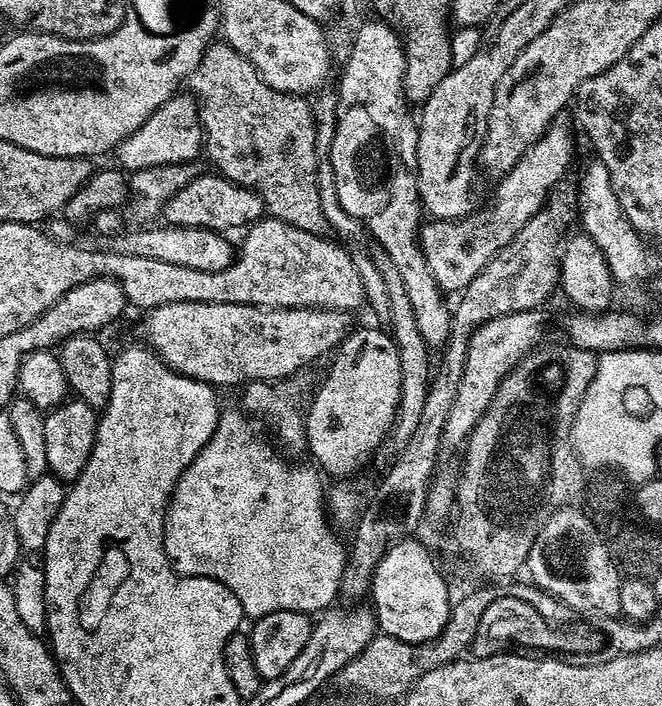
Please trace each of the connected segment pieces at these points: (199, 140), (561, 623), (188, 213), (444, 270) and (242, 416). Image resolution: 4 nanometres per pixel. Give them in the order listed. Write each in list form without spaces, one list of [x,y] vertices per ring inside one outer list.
[[[177,94],[171,96],[161,108],[154,110],[154,114],[150,114],[150,118],[146,118],[146,122],[142,122],[142,126],[138,126],[138,130],[134,130],[134,134],[130,134],[123,140],[116,149],[114,149],[115,163],[121,169],[127,170],[129,173],[142,170],[146,166],[166,166],[167,164],[191,164],[197,159],[196,155],[201,155],[204,148],[204,128],[200,124],[200,117],[196,107],[196,98],[191,94]]]
[[[502,594],[488,604],[478,622],[478,630],[471,640],[469,653],[480,659],[486,656],[501,655],[504,651],[519,653],[535,652],[577,660],[586,664],[601,664],[612,661],[621,655],[622,650],[609,645],[603,631],[592,627],[578,616],[556,618],[552,621],[542,618],[529,603],[514,598],[511,594]]]
[[[201,174],[194,182],[186,182],[174,198],[167,200],[162,216],[169,225],[177,224],[183,228],[209,228],[221,234],[231,233],[231,228],[243,229],[251,226],[265,215],[264,200],[250,188],[244,188],[219,174]]]
[[[564,114],[557,116],[542,138],[530,145],[516,165],[497,179],[500,181],[496,184],[492,208],[473,211],[459,220],[432,218],[421,223],[420,248],[441,292],[463,293],[478,273],[513,240],[518,230],[522,230],[522,226],[526,226],[526,222],[530,222],[530,218],[544,207],[549,192],[567,177],[564,175],[572,164],[576,140],[572,137],[572,124],[566,117]]]
[[[221,411],[214,434],[208,439],[206,446],[202,446],[194,462],[190,462],[188,469],[178,478],[176,488],[172,492],[172,499],[168,501],[168,512],[164,515],[164,549],[168,561],[171,562],[174,571],[179,572],[181,576],[201,576],[222,582],[222,586],[226,586],[232,591],[234,598],[238,598],[245,617],[259,618],[278,610],[294,610],[309,614],[323,613],[337,603],[346,561],[345,545],[340,545],[339,538],[332,533],[333,525],[326,511],[326,485],[324,486],[320,481],[321,473],[315,467],[307,468],[304,464],[291,464],[290,461],[283,460],[268,445],[267,438],[260,433],[260,428],[255,423],[259,424],[251,415],[243,411]]]

